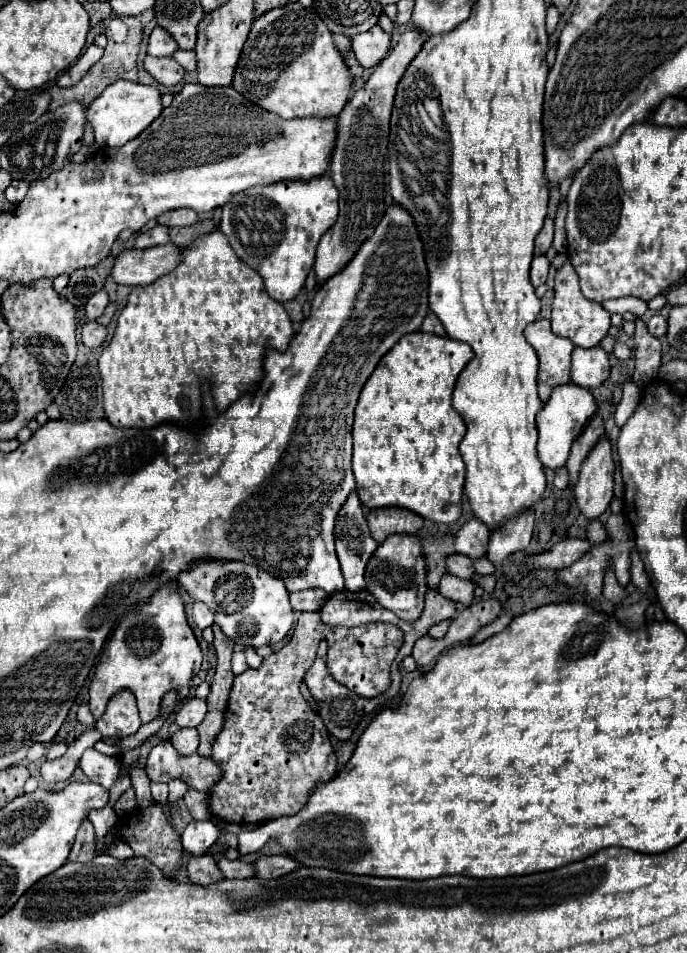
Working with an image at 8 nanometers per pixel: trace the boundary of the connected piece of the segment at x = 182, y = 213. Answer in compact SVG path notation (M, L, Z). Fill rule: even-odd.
M175 209L157 217L157 225L167 225L167 227L187 227L195 225L197 221L199 215L193 209Z

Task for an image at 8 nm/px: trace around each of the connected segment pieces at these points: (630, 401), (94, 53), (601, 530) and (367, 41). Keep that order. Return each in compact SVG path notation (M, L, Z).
M627 381L623 387L623 396L614 414L616 425L621 429L627 419L633 414L641 398L641 389L632 381Z
M91 45L87 47L87 51L59 77L59 87L73 87L81 81L81 77L103 57L103 49L97 47L97 45Z
M597 519L589 523L589 527L587 527L587 539L589 539L591 545L607 541L607 531L605 531L605 527Z
M379 25L369 29L367 33L351 37L351 41L353 53L363 67L375 67L391 49L391 37Z

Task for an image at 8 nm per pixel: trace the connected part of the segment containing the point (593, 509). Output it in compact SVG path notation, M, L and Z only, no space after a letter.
M603 437L589 457L583 461L577 485L575 501L587 519L599 517L613 499L613 457L609 439Z

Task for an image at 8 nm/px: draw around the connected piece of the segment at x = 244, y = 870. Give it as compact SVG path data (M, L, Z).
M221 859L219 863L219 869L223 871L223 875L227 879L249 879L249 877L255 877L255 867L253 863L245 863L245 861L229 861L229 859Z

